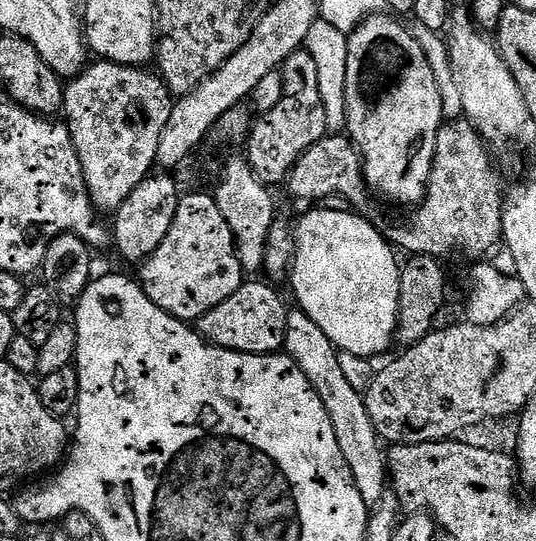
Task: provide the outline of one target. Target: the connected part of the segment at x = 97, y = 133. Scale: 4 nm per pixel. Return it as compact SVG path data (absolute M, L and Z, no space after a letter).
M95 63L66 85L63 93L67 112L65 123L71 131L71 141L83 171L83 185L87 188L92 205L98 211L100 208L103 212L114 214L125 202L125 198L129 198L129 194L133 194L133 190L137 190L140 182L150 177L156 167L157 146L161 130L165 130L165 122L169 122L173 93L156 73L154 76L147 72L151 70L130 64Z

